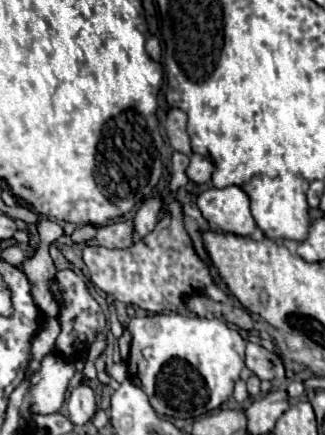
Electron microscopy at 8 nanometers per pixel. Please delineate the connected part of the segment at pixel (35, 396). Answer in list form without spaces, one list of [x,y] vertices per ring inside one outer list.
[[[47,354],[37,372],[31,376],[31,408],[39,414],[59,412],[69,380],[75,376],[75,366],[57,354]]]

